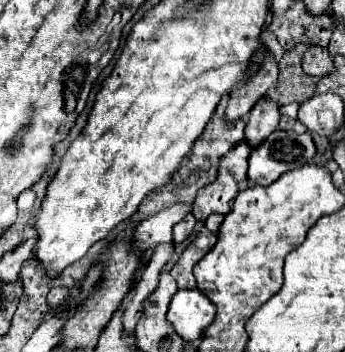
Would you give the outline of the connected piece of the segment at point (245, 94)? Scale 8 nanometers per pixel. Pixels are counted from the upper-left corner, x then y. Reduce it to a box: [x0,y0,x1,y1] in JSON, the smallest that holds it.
[224,50,278,122]

